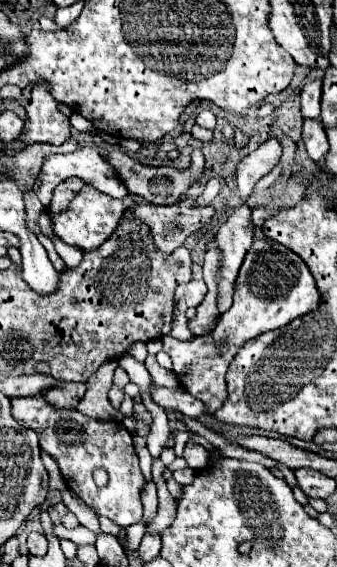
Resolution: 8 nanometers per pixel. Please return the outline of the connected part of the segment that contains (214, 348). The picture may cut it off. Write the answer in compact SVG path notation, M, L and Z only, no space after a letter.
M271 239L253 241L237 277L233 305L229 311L219 315L217 327L207 335L193 337L191 341L179 341L165 335L161 339L163 351L173 359L173 371L177 373L181 385L185 385L193 397L201 399L209 413L215 413L227 397L225 375L239 347L255 335L285 327L293 319L319 307L319 303L321 295L315 287L315 279L299 255Z

